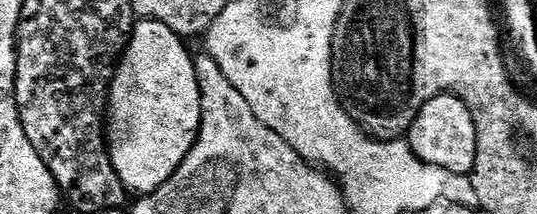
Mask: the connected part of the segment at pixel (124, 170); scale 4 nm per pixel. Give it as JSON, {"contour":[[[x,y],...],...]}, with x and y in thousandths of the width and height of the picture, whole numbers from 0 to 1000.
{"contour":[[[257,89],[227,271],[212,318],[194,626],[205,696],[205,748],[236,897],[277,902],[311,855],[369,650],[376,579],[372,397],[365,379],[363,262],[352,257],[339,201],[345,201],[341,168],[313,136],[313,117],[296,89]]]}

